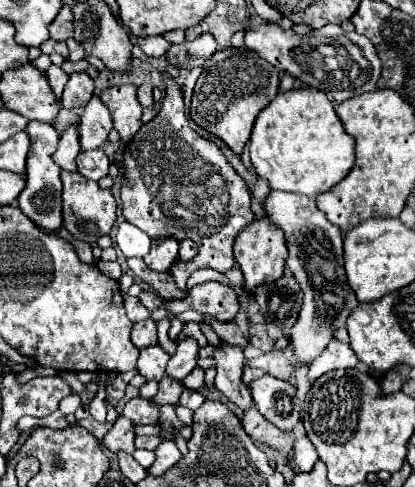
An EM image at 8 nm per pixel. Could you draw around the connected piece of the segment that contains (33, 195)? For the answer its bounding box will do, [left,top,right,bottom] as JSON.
[17,121,63,233]

